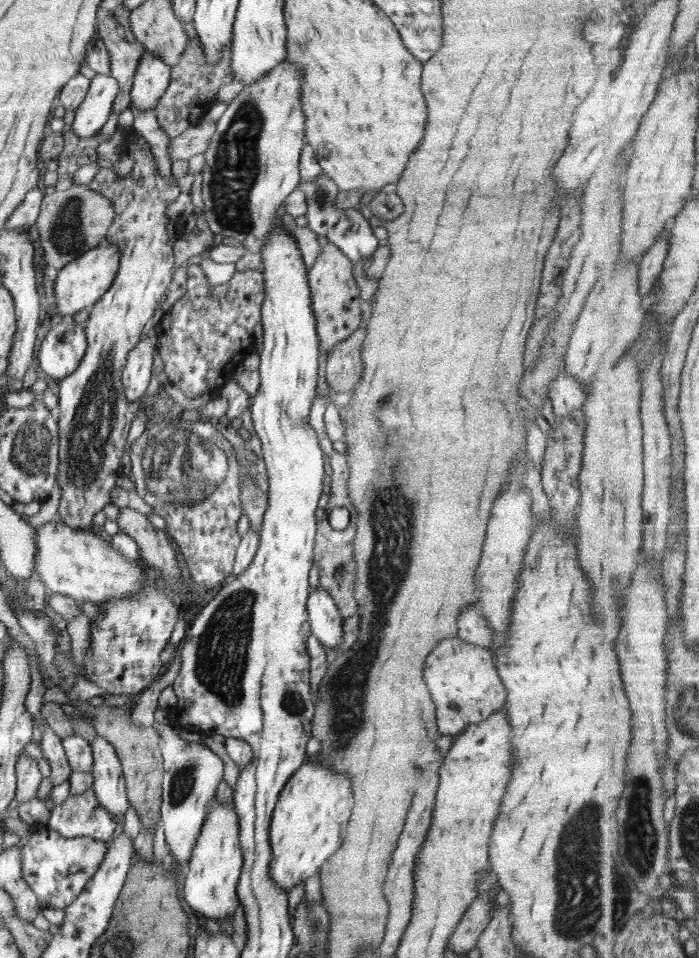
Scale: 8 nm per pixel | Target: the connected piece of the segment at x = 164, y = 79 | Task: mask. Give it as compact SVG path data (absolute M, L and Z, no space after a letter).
M145 52L138 63L133 80L133 90L130 93L131 104L140 112L153 110L166 92L172 78L172 67L164 64L152 52Z

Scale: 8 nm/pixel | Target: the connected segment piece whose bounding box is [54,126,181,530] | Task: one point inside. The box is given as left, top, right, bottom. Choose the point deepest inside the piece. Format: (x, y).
(95, 419)

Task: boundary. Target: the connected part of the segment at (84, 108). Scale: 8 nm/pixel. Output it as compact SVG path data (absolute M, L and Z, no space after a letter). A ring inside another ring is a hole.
M96 74L90 80L88 94L74 113L71 129L79 138L90 138L108 122L118 95L119 84L111 74Z

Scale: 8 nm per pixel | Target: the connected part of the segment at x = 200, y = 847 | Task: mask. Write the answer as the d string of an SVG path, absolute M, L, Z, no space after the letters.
M217 801L209 808L208 816L204 818L200 828L199 840L192 852L192 859L189 861L188 874L184 884L184 900L188 906L198 913L202 923L207 920L216 920L224 928L224 932L234 936L234 927L231 919L237 912L237 905L240 905L237 895L237 885L242 873L244 864L243 853L239 845L238 814L234 802L221 803Z

